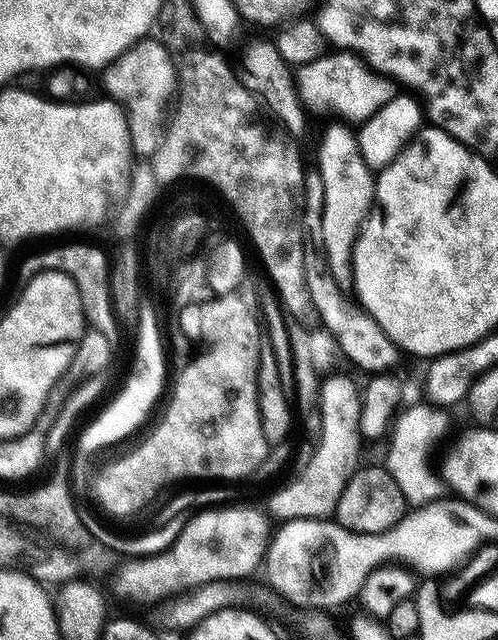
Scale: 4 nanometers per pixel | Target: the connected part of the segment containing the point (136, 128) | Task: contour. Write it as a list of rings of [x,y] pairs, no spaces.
[[[156,38],[138,40],[119,59],[110,62],[103,75],[105,75],[104,95],[120,104],[128,119],[132,151],[145,158],[152,157],[161,142],[163,117],[177,86],[177,71],[173,69],[173,59],[169,57],[168,50]]]

